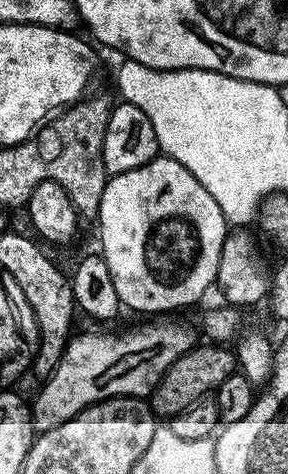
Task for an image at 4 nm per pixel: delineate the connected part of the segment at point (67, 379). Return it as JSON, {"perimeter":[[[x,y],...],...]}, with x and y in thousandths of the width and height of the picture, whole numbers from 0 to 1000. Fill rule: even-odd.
{"perimeter":[[[521,671],[510,684],[483,692],[451,692],[441,700],[340,700],[323,709],[299,700],[288,709],[260,707],[240,719],[177,793],[156,795],[146,821],[132,838],[111,850],[111,892],[132,911],[181,907],[181,899],[208,899],[208,890],[247,886],[267,869],[288,869],[295,861],[347,844],[378,844],[417,835],[458,835],[469,840],[517,838],[535,825],[576,783],[604,770],[618,757],[677,732],[674,700],[632,675],[590,675],[604,671]]]}

